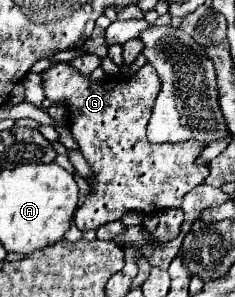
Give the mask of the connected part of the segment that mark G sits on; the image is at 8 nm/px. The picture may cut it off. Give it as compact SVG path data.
M68 62L56 64L42 76L46 98L64 104L70 110L72 136L80 144L80 152L96 178L96 188L74 214L74 222L82 232L120 220L126 212L152 215L166 208L180 208L182 198L204 184L210 168L196 162L206 148L204 142L186 140L178 144L152 144L146 138L154 98L160 92L160 78L150 64L142 66L132 80L115 80L115 84L110 79L93 82L89 77L80 76Z

